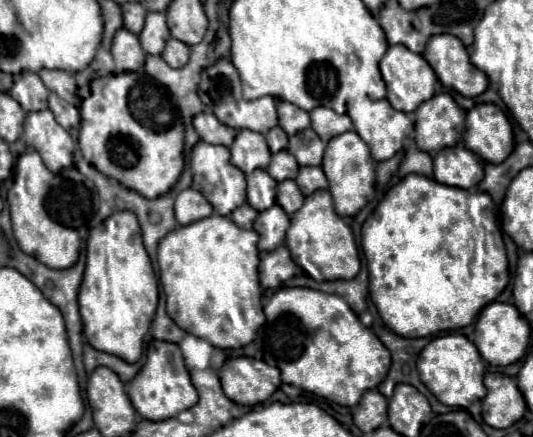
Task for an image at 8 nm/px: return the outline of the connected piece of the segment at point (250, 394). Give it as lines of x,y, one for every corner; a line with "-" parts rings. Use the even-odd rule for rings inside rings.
251,357
229,359
223,365
219,377
225,395
239,405
263,403
282,384
277,367

